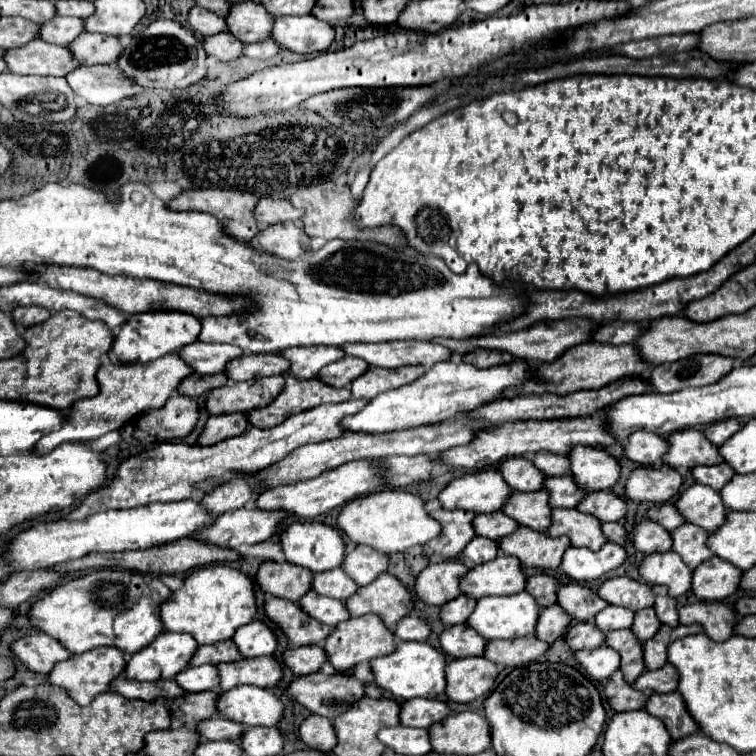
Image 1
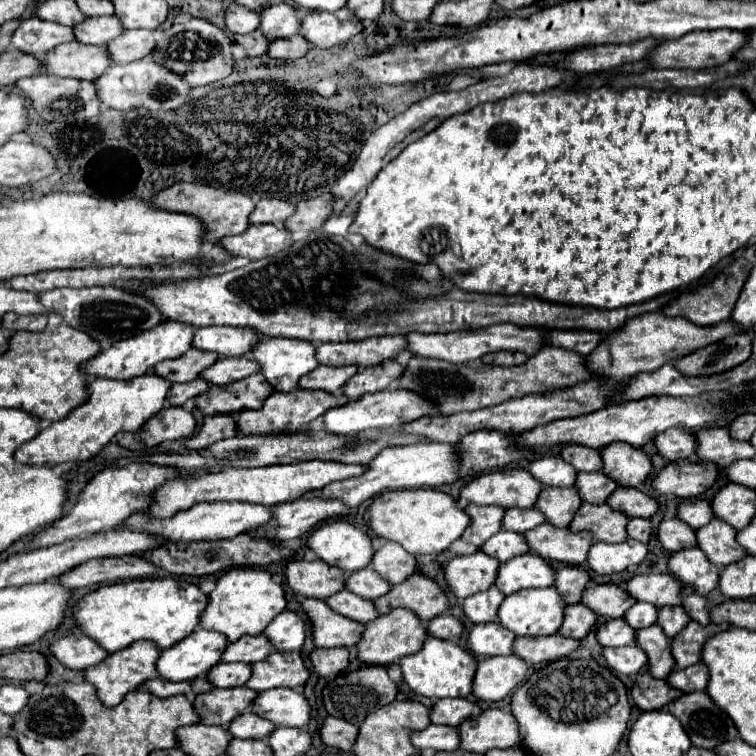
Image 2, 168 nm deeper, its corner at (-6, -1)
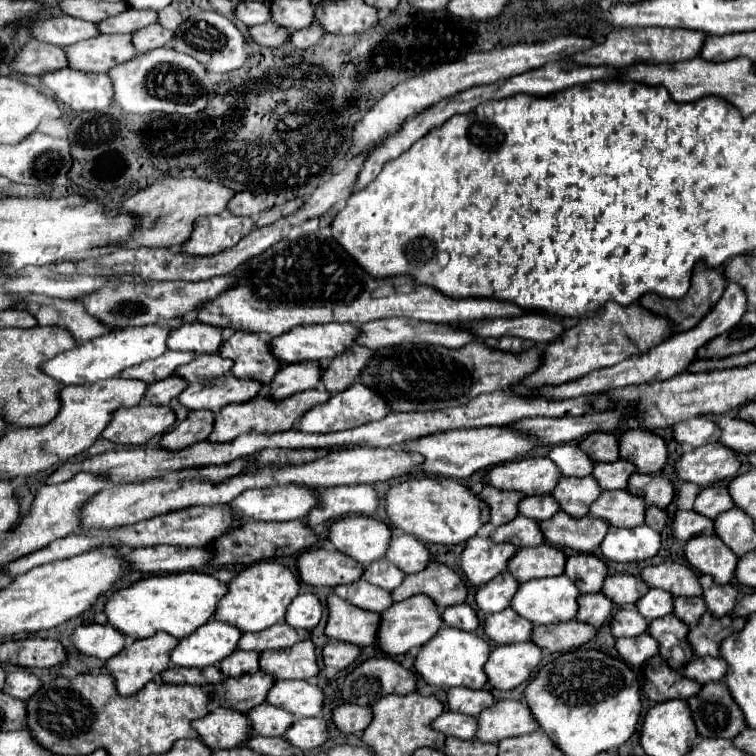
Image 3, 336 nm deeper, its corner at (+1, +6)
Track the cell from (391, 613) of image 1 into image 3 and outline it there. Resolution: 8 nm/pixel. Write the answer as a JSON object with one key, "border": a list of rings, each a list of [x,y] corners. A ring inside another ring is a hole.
{"border":[[[431,562],[423,572],[407,574],[407,580],[401,588],[393,590],[395,602],[405,600],[413,594],[427,594],[431,596],[437,606],[449,608],[455,604],[463,604],[467,598],[467,584],[463,576],[441,562]]]}

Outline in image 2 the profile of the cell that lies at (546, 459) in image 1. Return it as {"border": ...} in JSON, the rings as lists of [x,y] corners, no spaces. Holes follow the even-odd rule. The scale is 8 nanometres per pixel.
{"border":[[[562,447],[560,457],[570,463],[576,471],[600,471],[600,451],[592,451],[588,447]]]}

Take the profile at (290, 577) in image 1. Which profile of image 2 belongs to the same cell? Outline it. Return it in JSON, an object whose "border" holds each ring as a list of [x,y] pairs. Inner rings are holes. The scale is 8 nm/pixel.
{"border":[[[294,559],[286,565],[284,575],[290,589],[302,597],[326,599],[338,589],[344,589],[344,573],[324,561]]]}

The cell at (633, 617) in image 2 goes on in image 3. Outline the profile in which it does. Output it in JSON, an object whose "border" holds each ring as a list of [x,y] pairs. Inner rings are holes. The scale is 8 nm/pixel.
{"border":[[[651,588],[639,602],[637,610],[651,622],[673,612],[673,594],[661,588]]]}

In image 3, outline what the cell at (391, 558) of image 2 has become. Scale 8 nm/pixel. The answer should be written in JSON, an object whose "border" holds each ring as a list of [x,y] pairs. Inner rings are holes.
{"border":[[[401,532],[393,534],[389,552],[385,556],[407,574],[421,572],[433,560],[429,548],[421,540],[415,540],[415,536],[407,536]]]}

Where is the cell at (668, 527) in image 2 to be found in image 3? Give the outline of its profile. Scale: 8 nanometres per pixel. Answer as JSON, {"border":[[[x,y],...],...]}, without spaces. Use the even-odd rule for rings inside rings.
{"border":[[[679,510],[679,512],[675,514],[671,526],[673,526],[675,538],[679,538],[679,540],[683,540],[683,542],[687,542],[687,540],[691,540],[691,538],[695,538],[695,536],[701,536],[703,532],[705,532],[707,536],[713,536],[713,534],[715,534],[713,520],[707,518],[707,516],[701,516],[701,514],[697,514],[697,512],[693,512],[693,510],[689,510],[689,512]]]}

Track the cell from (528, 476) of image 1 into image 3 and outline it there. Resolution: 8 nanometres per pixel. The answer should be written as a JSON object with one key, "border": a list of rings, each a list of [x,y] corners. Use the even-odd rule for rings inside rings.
{"border":[[[577,444],[553,446],[549,458],[561,468],[563,476],[589,476],[595,468],[595,460],[585,454]]]}

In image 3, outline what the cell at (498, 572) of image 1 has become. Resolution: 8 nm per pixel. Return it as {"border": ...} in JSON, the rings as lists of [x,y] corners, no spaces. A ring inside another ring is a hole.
{"border":[[[543,542],[535,548],[521,548],[509,562],[509,572],[513,572],[521,582],[533,578],[561,576],[565,572],[565,562],[567,556],[561,548]]]}

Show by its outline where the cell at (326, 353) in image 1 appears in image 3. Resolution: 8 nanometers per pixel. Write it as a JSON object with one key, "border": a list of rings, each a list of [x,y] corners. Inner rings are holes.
{"border":[[[235,332],[227,338],[219,352],[221,358],[233,360],[231,374],[237,378],[253,378],[261,384],[269,384],[279,370],[279,360],[269,352],[267,340],[261,340],[251,332]]]}

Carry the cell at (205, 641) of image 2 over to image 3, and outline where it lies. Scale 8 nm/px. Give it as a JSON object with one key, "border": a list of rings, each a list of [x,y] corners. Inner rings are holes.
{"border":[[[209,620],[205,628],[193,632],[185,640],[179,640],[177,648],[171,654],[171,662],[177,666],[207,668],[217,666],[223,658],[237,650],[237,642],[243,632],[227,622]]]}

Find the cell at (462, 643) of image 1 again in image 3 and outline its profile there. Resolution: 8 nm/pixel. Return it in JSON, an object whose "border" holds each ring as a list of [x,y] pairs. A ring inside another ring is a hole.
{"border":[[[505,608],[503,612],[491,614],[485,620],[485,632],[495,644],[513,644],[513,642],[529,642],[535,626],[525,620],[513,608]]]}

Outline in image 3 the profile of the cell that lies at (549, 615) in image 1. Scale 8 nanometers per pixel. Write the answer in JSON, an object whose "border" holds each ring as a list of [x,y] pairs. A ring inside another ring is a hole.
{"border":[[[603,592],[583,594],[581,608],[577,612],[577,620],[601,628],[609,620],[611,612],[613,612],[613,602]]]}

